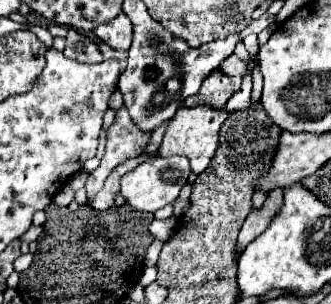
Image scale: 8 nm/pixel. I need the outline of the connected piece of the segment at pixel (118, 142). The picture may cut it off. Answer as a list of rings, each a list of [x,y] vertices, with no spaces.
[[[124,106],[120,110],[116,110],[116,120],[106,130],[106,134],[108,134],[108,142],[106,142],[104,158],[100,160],[100,166],[94,172],[90,172],[88,182],[86,182],[88,198],[94,198],[102,190],[104,180],[118,164],[122,164],[128,158],[140,156],[146,150],[146,146],[150,144],[150,132],[140,130],[130,120],[130,114]]]

